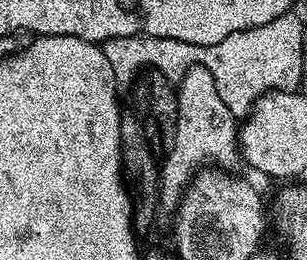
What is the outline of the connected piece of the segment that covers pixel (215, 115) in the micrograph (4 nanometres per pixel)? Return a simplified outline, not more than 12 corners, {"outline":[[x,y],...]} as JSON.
{"outline":[[205,65],[177,82],[175,143],[158,206],[174,212],[204,167],[240,162],[239,123]]}

